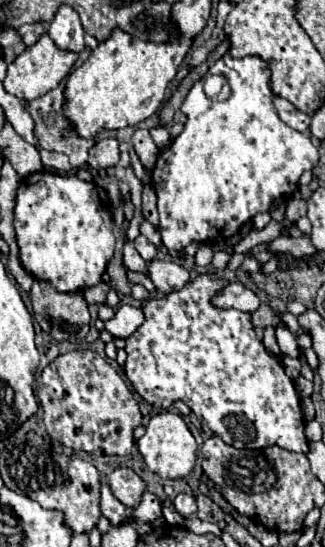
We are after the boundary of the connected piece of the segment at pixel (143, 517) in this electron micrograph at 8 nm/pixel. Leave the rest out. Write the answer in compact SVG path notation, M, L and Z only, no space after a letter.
M144 492L144 494L142 494L140 504L138 504L138 506L132 510L132 514L134 514L134 518L138 520L138 524L152 522L152 520L156 520L156 518L162 514L160 500L158 500L154 494Z

